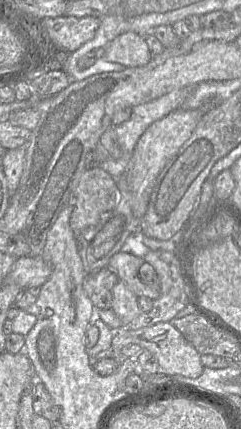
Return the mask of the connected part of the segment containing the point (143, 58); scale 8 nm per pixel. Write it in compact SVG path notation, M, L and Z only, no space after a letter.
M126 32L109 43L103 57L109 62L133 68L148 64L152 54L144 35Z

